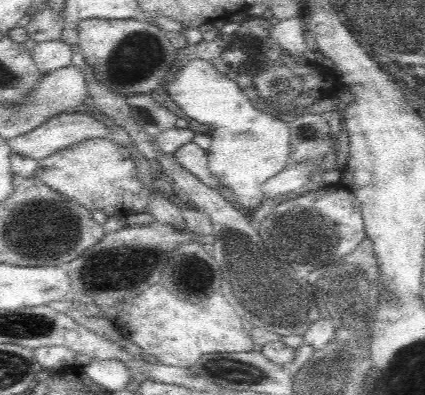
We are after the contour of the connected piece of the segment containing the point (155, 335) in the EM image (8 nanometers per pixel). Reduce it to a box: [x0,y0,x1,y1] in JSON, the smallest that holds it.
[113,283,253,369]

